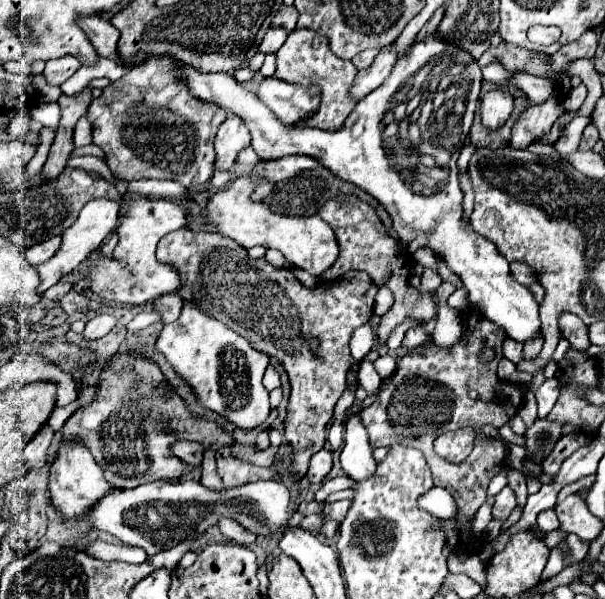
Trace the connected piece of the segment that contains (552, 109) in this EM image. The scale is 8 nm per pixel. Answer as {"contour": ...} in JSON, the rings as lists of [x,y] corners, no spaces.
{"contour":[[[549,99],[543,105],[529,105],[529,109],[519,117],[519,121],[513,127],[511,147],[525,149],[543,135],[547,135],[557,121],[559,115],[563,115],[565,109],[559,105],[559,99]]]}

